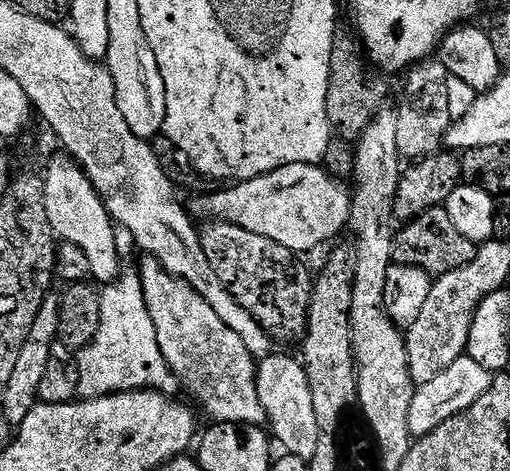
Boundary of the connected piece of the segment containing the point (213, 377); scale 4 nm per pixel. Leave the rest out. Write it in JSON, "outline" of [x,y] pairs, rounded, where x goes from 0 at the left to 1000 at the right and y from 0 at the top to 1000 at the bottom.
{"outline":[[[300,550],[280,552],[278,571],[275,569],[275,594],[278,601],[278,626],[282,643],[290,656],[290,669],[306,699],[306,720],[314,745],[329,779],[341,790],[343,811],[357,817],[404,866],[404,877],[422,896],[461,894],[467,902],[512,904],[520,896],[522,883],[518,868],[510,864],[510,843],[502,830],[498,794],[502,790],[500,752],[478,737],[478,724],[463,703],[455,703],[416,660],[416,652],[398,637],[396,628],[373,607],[365,597],[349,590],[318,569],[312,554]]]}

